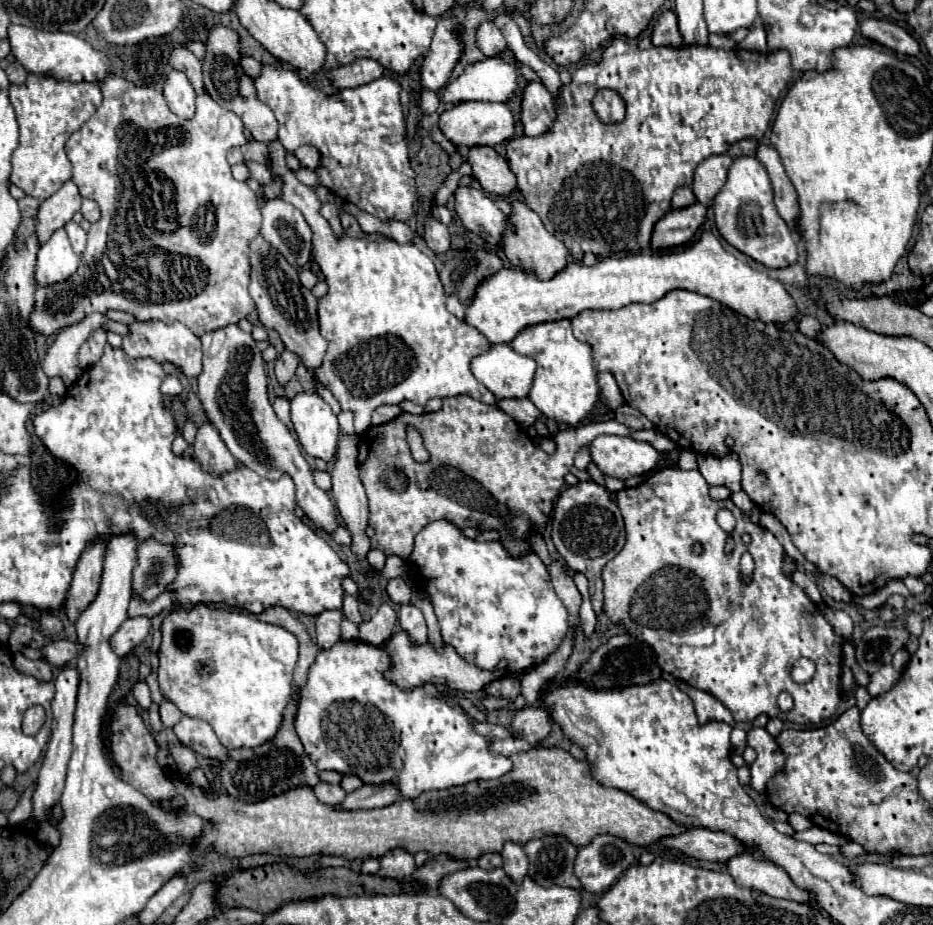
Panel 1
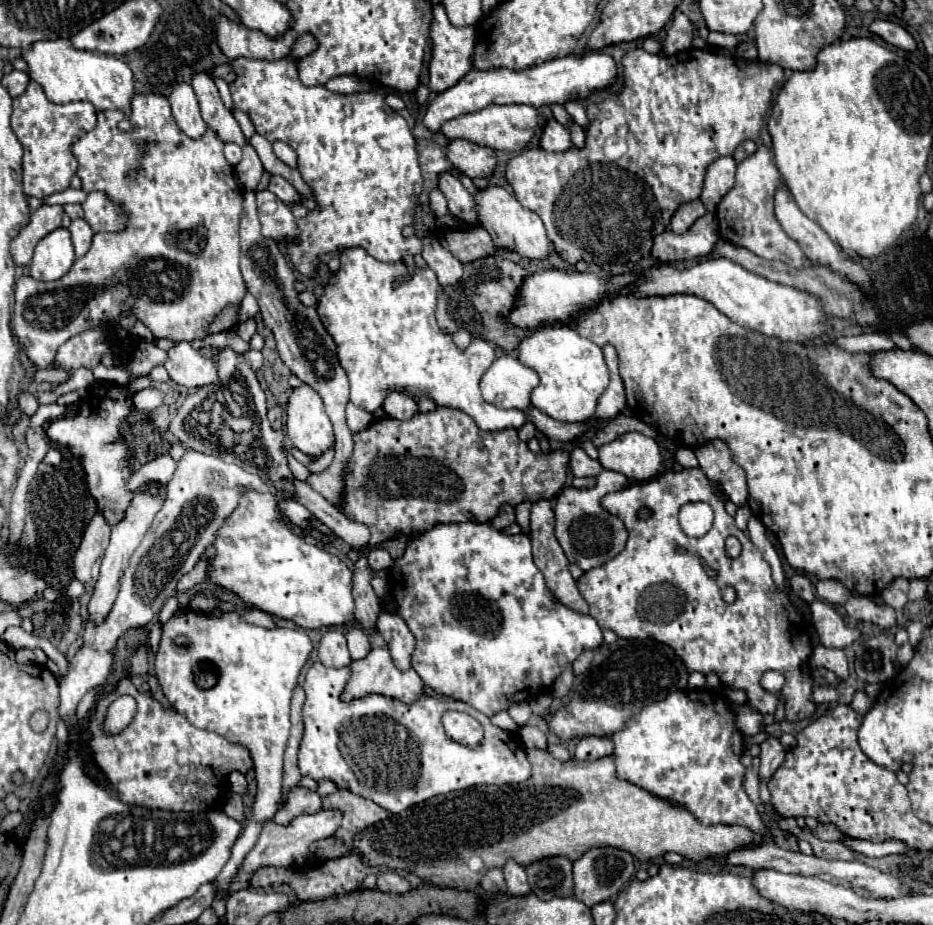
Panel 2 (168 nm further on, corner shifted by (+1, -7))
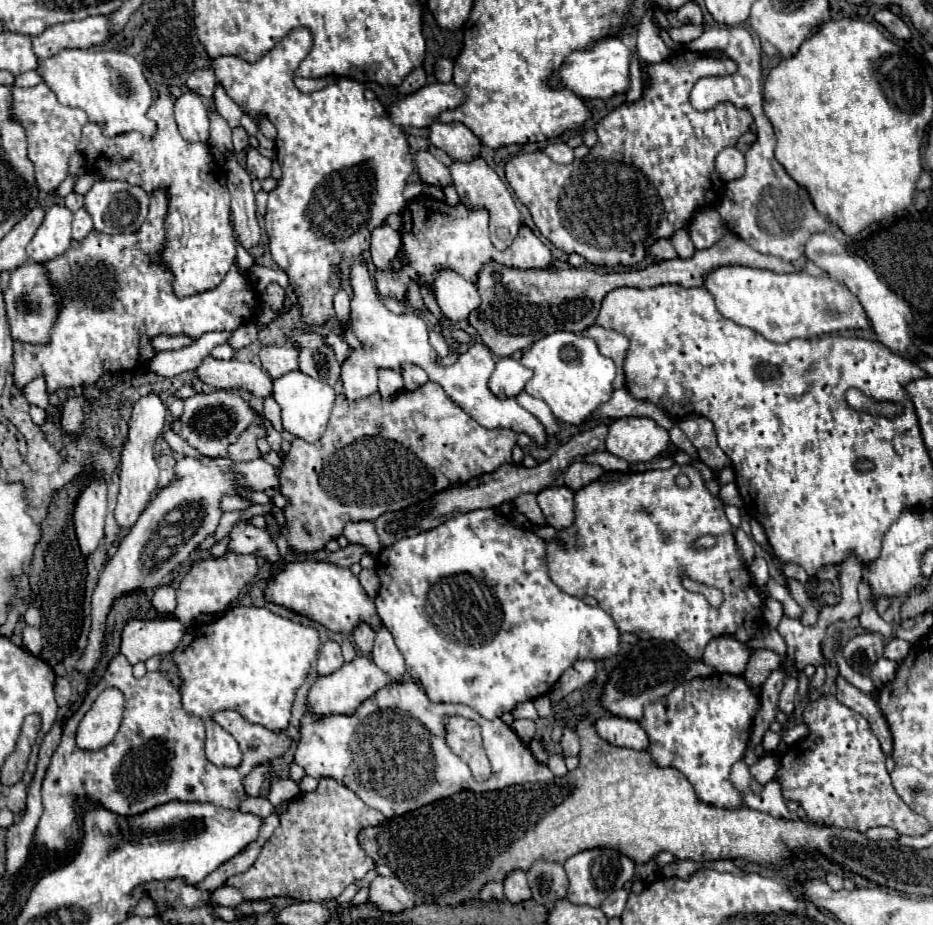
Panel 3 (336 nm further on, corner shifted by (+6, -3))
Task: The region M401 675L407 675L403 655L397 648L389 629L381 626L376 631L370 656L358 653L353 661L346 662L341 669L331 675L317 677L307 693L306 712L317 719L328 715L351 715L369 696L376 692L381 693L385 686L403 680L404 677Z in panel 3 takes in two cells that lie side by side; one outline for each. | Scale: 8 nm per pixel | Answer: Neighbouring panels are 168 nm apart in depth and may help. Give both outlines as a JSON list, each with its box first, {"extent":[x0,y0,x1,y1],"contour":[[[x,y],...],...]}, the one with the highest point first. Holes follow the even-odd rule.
[{"extent":[370,626,407,682],"contour":[[[381,626],[376,631],[374,647],[371,650],[370,658],[394,682],[403,680],[404,677],[401,675],[407,675],[403,655],[401,655],[399,648],[397,648],[393,635],[385,626]]]},{"extent":[306,653,394,719],"contour":[[[358,653],[353,661],[346,662],[341,669],[331,675],[317,677],[307,693],[306,712],[317,719],[328,715],[351,715],[369,696],[376,692],[381,693],[385,686],[393,683],[394,680],[381,671],[370,656]]]}]

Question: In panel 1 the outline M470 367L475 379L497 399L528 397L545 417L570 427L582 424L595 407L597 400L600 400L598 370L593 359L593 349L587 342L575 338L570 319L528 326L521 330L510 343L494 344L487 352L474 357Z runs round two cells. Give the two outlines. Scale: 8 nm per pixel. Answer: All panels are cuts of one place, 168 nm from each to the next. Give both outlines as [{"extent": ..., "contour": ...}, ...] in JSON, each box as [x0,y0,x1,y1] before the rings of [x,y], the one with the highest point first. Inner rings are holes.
[{"extent":[511,319,600,427],"contour":[[[570,319],[543,322],[521,330],[511,348],[530,356],[536,363],[536,373],[528,398],[547,418],[570,427],[582,424],[600,400],[598,370],[593,359],[591,345],[573,335]]]},{"extent":[470,343,536,399],"contour":[[[510,343],[492,345],[490,350],[474,357],[470,367],[475,379],[491,391],[497,399],[523,399],[528,397],[536,373],[535,360],[530,356],[515,352]]]}]

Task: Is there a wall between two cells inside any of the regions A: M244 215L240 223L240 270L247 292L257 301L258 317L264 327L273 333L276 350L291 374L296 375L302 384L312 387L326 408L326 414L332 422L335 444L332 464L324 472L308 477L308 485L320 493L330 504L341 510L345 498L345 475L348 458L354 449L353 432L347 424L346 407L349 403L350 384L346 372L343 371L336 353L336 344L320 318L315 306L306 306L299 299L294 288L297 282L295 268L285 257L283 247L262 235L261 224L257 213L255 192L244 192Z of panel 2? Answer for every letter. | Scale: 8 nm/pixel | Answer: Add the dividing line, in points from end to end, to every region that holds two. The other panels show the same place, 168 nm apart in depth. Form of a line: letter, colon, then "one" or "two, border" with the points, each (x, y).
A: one

